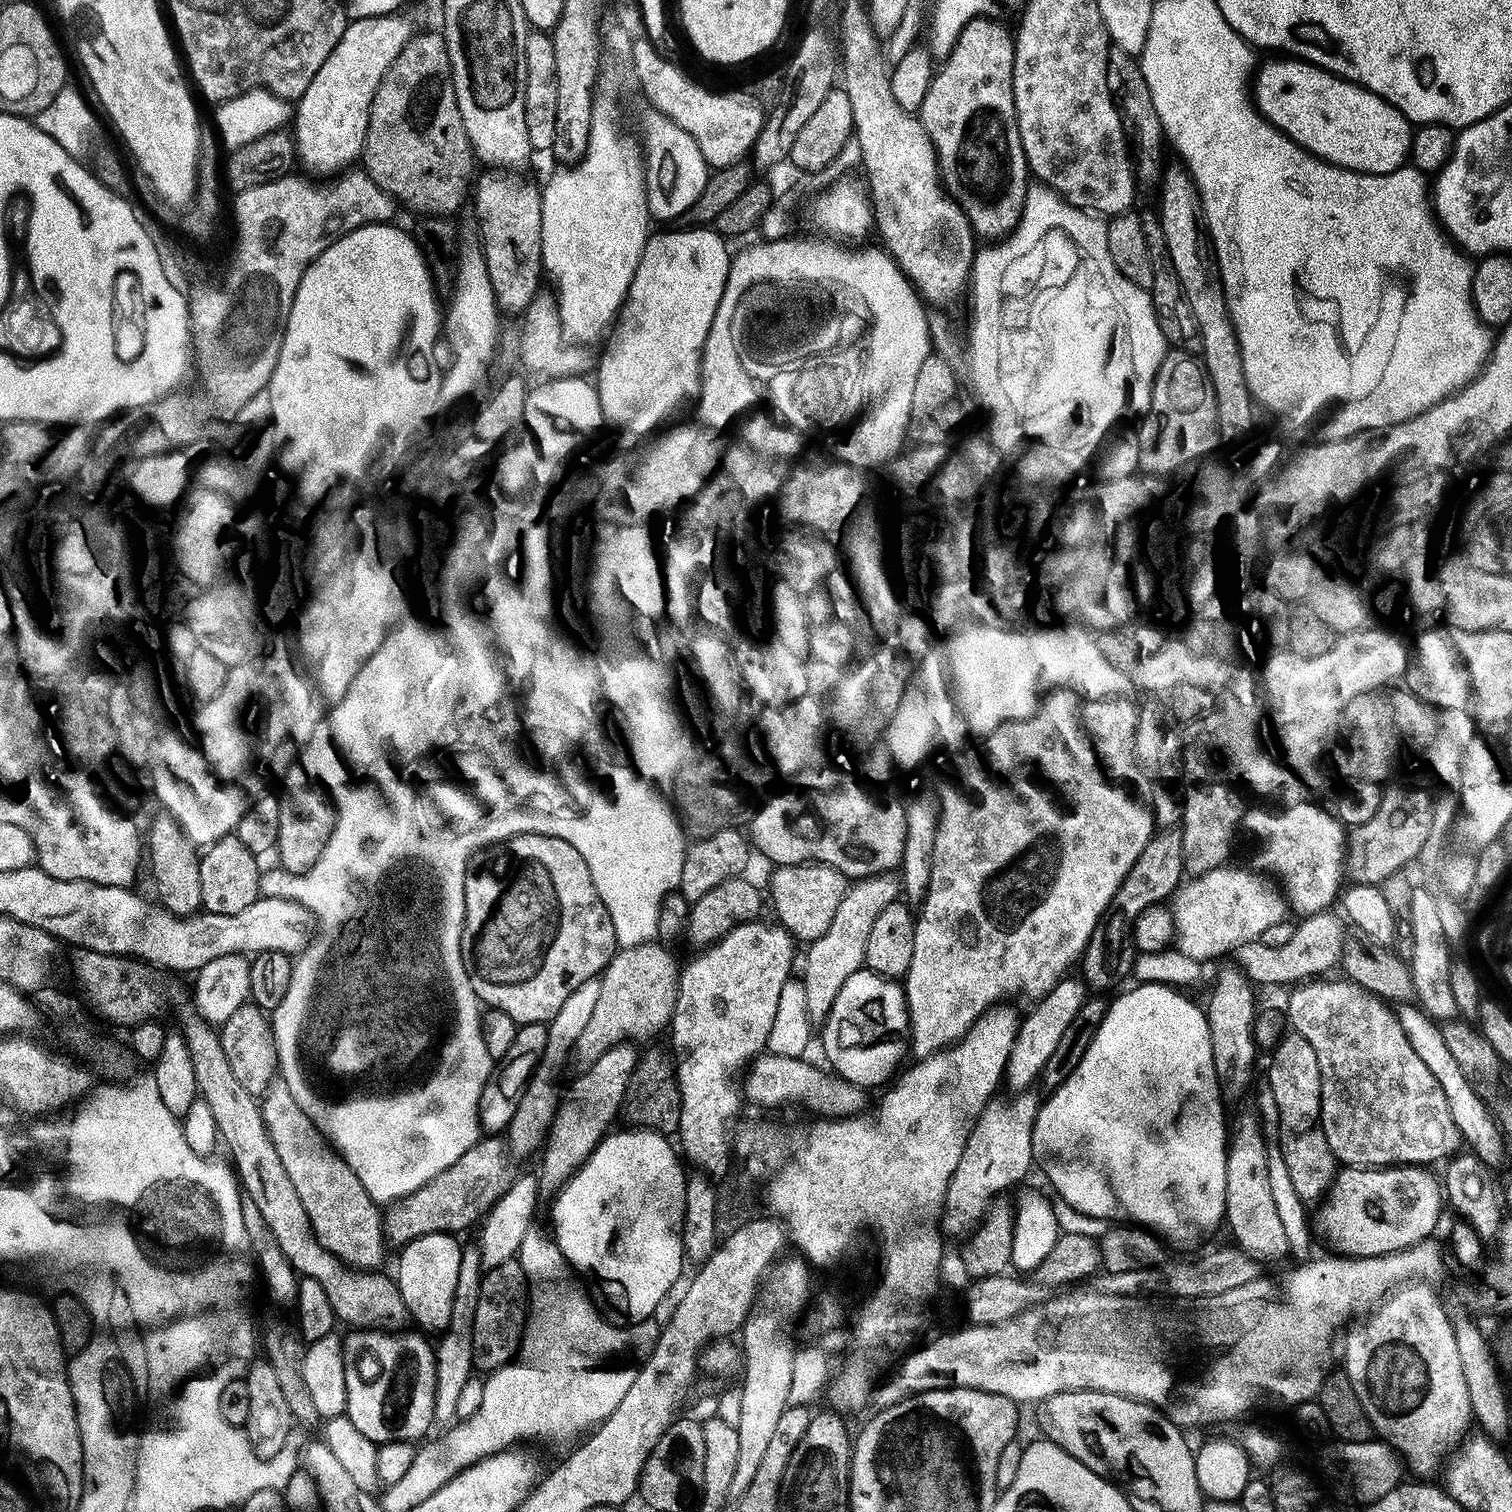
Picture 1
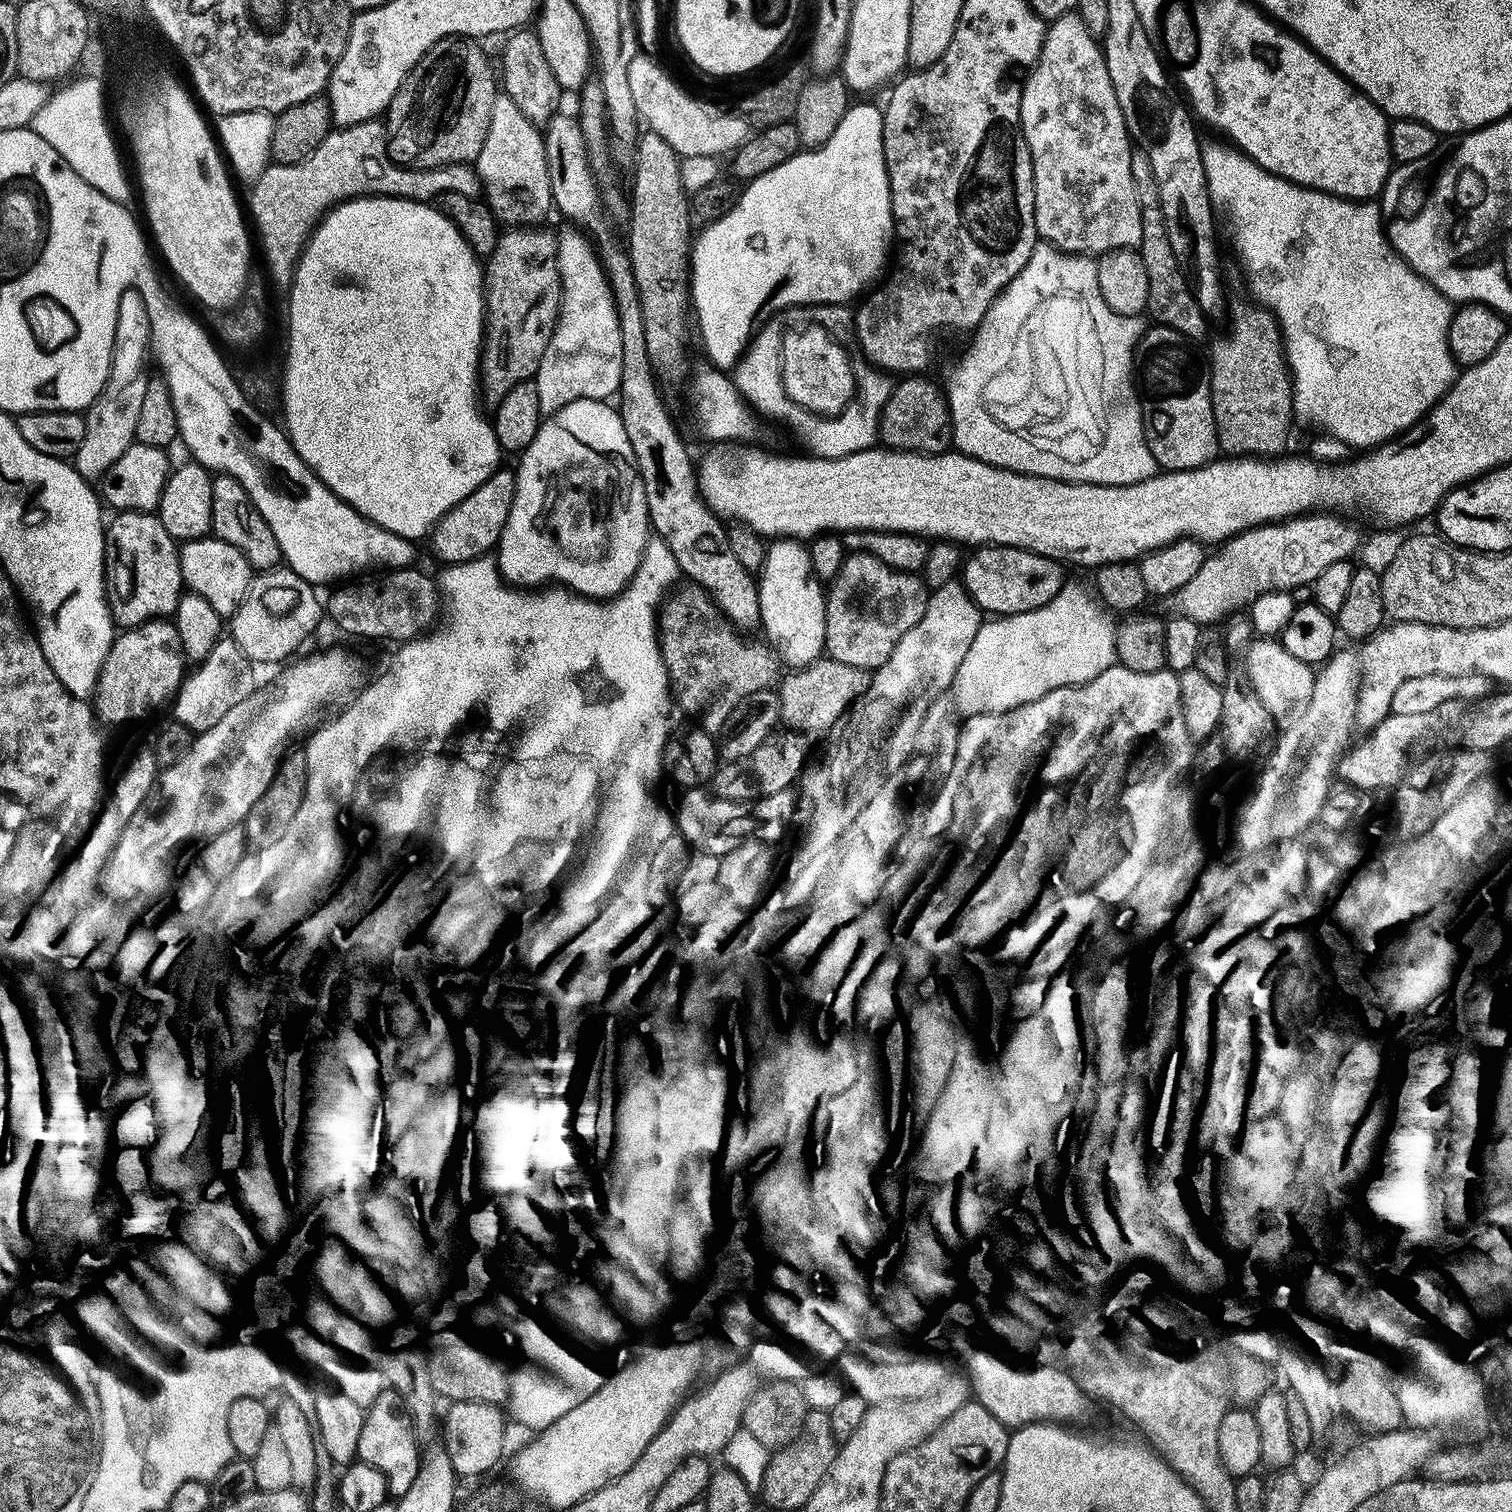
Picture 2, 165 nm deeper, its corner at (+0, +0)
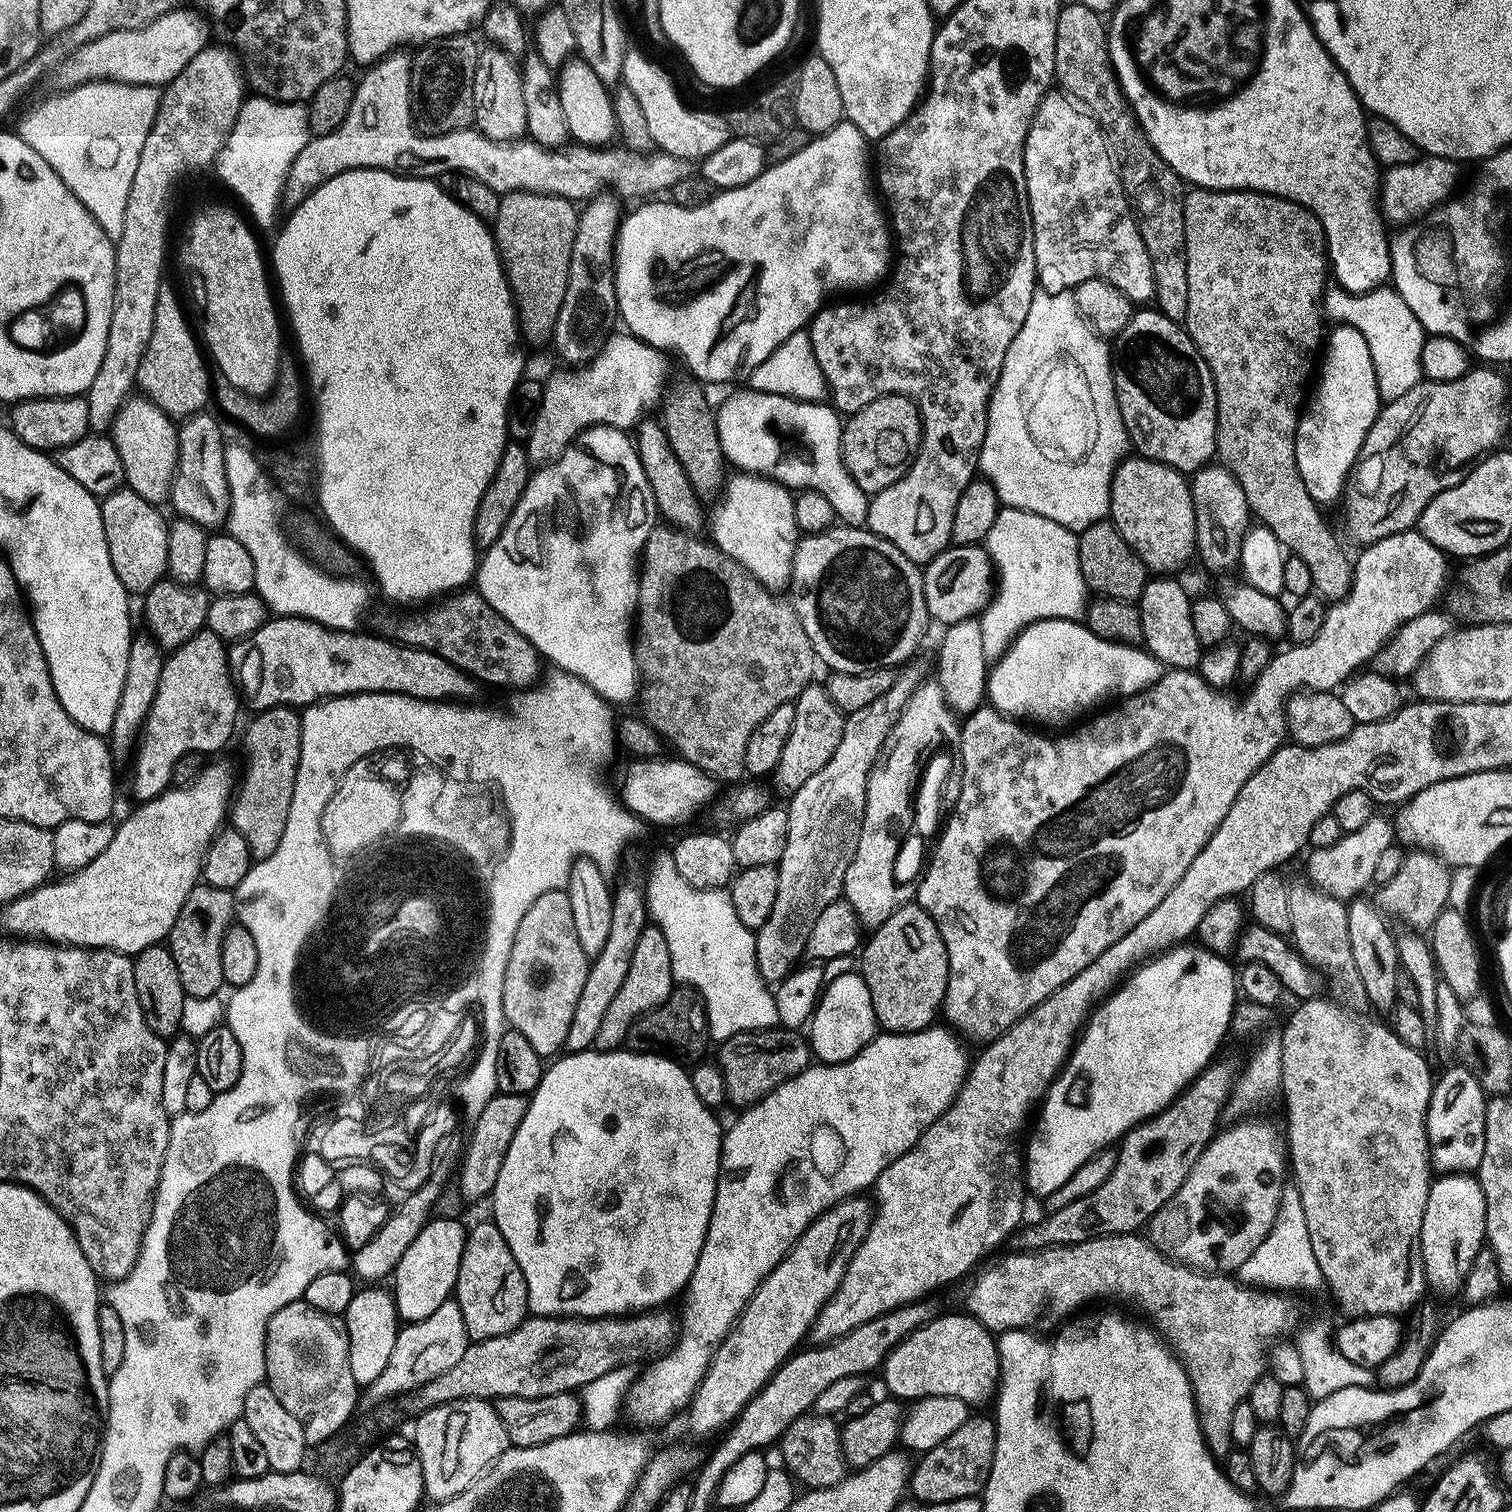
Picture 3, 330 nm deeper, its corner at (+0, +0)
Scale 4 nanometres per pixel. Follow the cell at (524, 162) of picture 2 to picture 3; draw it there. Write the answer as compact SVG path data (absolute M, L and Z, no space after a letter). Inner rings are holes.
M484 46L474 74L475 127L491 140L521 139L527 133L526 105L522 98L522 72L517 61L507 56L501 48Z

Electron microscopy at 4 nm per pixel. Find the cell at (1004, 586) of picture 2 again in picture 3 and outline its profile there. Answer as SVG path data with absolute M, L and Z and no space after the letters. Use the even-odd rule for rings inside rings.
M980 544L949 546L923 565L924 597L929 617L941 626L979 617L994 597L994 567L988 551Z

